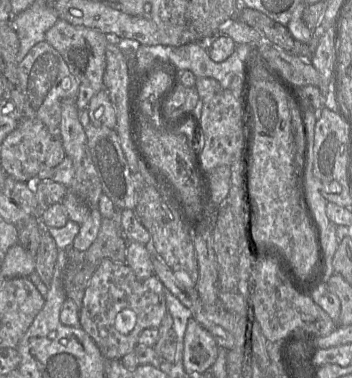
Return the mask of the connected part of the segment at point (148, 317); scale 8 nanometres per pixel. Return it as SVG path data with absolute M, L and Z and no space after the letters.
M104 259L86 288L82 307L79 310L79 319L80 327L94 340L106 360L121 360L125 354L134 351L140 333L147 328L158 328L166 313L164 285L156 275L139 281L127 264Z

